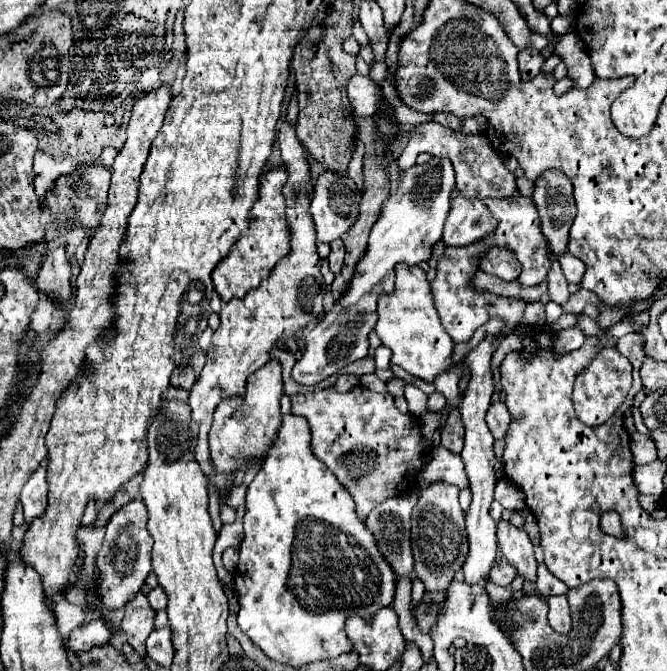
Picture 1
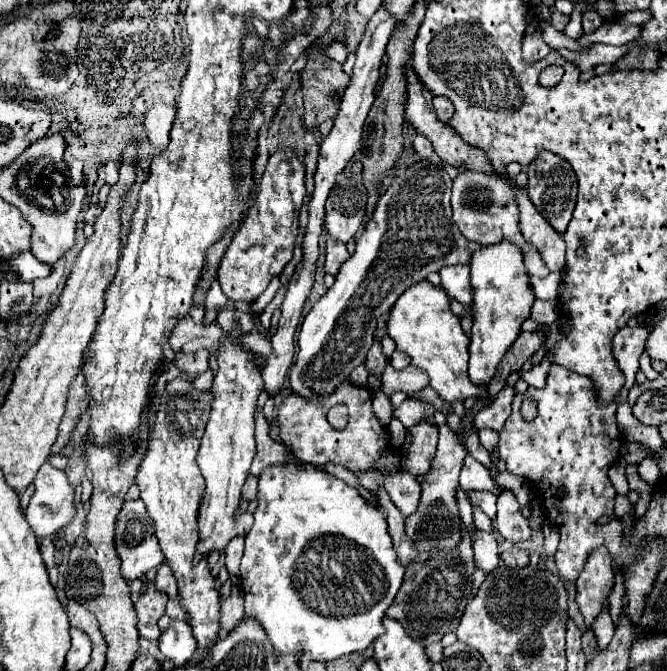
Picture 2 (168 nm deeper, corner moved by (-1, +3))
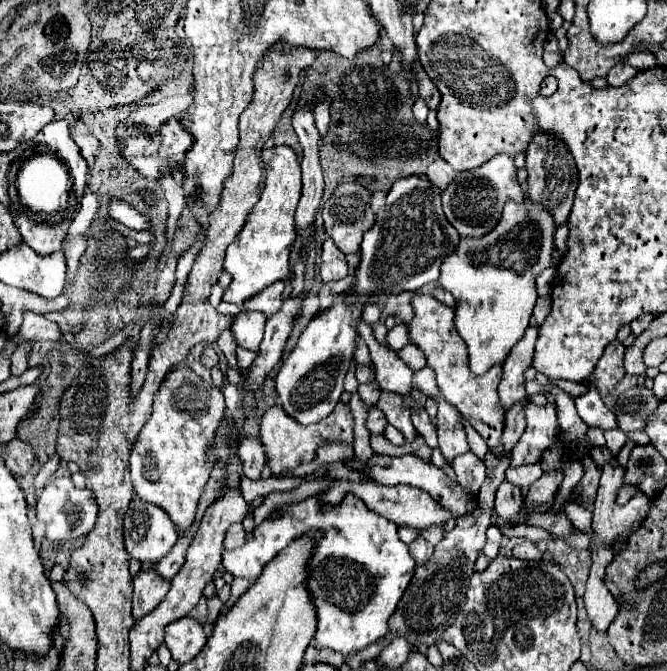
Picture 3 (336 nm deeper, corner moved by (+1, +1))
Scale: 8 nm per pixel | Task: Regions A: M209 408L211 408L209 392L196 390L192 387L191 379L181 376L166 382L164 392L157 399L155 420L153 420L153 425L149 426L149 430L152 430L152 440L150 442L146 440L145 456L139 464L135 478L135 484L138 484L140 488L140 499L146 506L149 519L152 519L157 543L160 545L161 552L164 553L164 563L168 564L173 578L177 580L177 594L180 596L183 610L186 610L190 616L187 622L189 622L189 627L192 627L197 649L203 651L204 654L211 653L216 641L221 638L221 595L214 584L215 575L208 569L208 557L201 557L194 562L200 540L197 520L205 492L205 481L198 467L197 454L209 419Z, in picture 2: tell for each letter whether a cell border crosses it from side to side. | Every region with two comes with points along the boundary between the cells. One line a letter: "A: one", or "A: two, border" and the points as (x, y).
A: one

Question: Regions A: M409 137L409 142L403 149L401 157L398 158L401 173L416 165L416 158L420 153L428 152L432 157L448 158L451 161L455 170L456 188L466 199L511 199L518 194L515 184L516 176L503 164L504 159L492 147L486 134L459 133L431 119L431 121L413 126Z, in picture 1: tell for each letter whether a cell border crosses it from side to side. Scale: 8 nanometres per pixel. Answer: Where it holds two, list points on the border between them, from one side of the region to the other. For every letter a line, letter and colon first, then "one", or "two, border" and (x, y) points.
A: one

